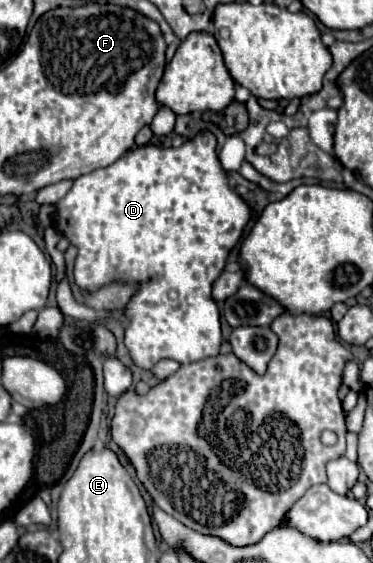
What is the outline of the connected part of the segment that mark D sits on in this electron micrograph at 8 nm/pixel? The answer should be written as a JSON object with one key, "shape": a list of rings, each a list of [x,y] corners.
{"shape":[[[209,130],[197,132],[193,140],[179,148],[137,146],[111,166],[79,176],[65,198],[55,202],[53,228],[79,250],[73,270],[77,286],[81,290],[99,290],[111,282],[135,282],[139,286],[123,308],[123,314],[129,318],[125,348],[133,362],[145,370],[163,358],[183,364],[219,354],[221,314],[211,296],[211,286],[223,272],[229,252],[239,242],[251,218],[251,208],[229,186],[215,148],[217,138]]]}

